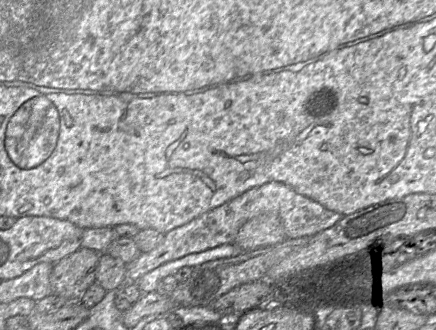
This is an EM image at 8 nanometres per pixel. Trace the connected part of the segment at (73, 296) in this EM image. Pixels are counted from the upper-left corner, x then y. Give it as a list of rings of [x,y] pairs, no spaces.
[[[81,247],[54,263],[50,275],[53,293],[71,301],[81,301],[87,289],[96,282],[96,271],[103,253]]]

